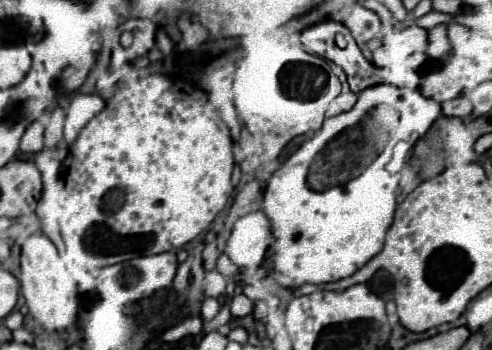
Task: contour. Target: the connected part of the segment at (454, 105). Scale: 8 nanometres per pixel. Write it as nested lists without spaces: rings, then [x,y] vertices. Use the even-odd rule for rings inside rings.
[[[456,97],[442,103],[442,115],[450,117],[468,117],[472,113],[472,103],[468,97]]]

